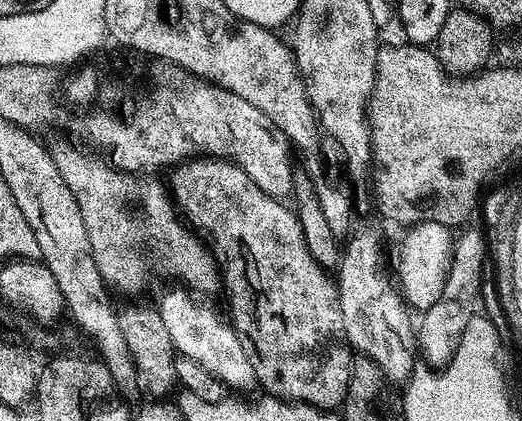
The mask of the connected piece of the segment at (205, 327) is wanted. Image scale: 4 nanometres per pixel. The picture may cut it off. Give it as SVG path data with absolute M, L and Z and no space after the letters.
M175 288L161 299L158 311L162 315L162 323L166 323L170 343L175 347L177 354L186 359L194 359L194 363L206 367L206 371L210 371L210 375L218 378L229 390L236 392L237 389L240 392L237 394L248 395L251 389L255 390L257 384L254 367L242 348L236 330L225 318L223 321L214 310L206 305L199 305L195 301L197 298L185 288Z

